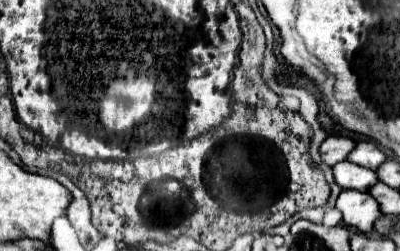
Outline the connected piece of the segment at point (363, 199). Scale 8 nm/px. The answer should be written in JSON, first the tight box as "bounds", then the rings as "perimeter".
{"bounds":[335,189,383,233],"perimeter":[[[345,189],[341,191],[335,207],[343,213],[345,225],[357,227],[363,233],[375,231],[375,221],[383,217],[379,203],[373,201],[373,195],[369,195],[367,191]]]}

